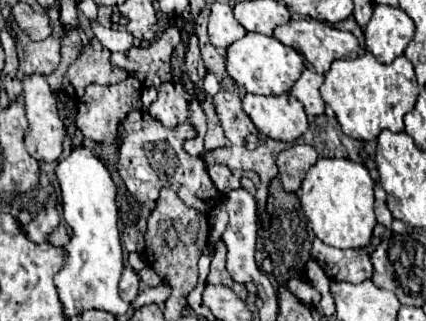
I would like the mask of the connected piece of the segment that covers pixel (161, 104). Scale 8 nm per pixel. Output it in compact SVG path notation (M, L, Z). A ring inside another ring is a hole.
M163 83L159 87L159 99L149 107L149 115L169 129L181 125L181 121L191 121L191 125L197 129L197 137L185 141L185 151L191 155L203 155L207 121L201 107L197 107L197 115L193 113L191 101L193 97L179 83Z

